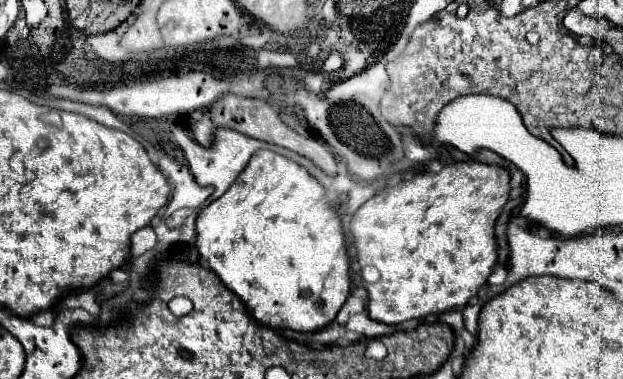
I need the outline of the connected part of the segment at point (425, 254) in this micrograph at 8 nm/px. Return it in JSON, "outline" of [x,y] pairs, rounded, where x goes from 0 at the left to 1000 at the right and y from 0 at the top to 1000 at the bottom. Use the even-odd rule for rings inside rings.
{"outline":[[[729,425],[703,456],[671,456],[661,478],[645,478],[636,493],[616,499],[584,536],[565,578],[562,609],[575,657],[575,694],[581,704],[597,699],[610,715],[610,736],[587,752],[591,831],[610,852],[639,858],[655,842],[745,810],[799,699],[793,599],[815,530],[815,509],[819,462],[812,446],[764,425]]]}

